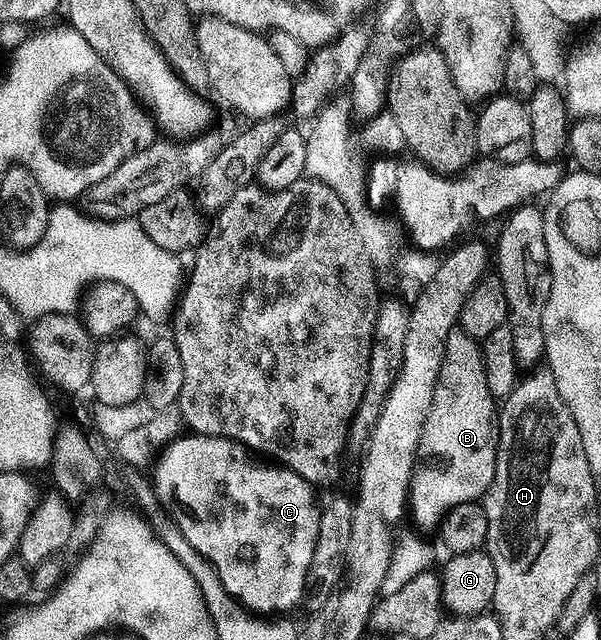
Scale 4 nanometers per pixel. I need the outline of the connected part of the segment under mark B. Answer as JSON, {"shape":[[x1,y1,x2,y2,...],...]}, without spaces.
{"shape":[[455,329,445,343,431,413,417,450,419,466,410,487,411,519,413,515,419,526,436,528,455,505,472,503,484,496,495,477,498,414,498,404,491,389,487,389,481,343,466,331]]}

